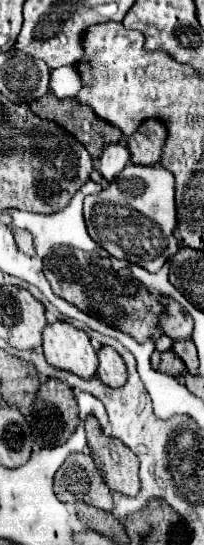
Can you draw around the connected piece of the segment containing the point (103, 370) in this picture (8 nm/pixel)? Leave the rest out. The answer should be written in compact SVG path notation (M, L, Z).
M101 346L97 356L99 356L97 378L101 378L101 382L105 382L107 386L113 386L113 388L123 386L127 380L123 358L111 346Z

